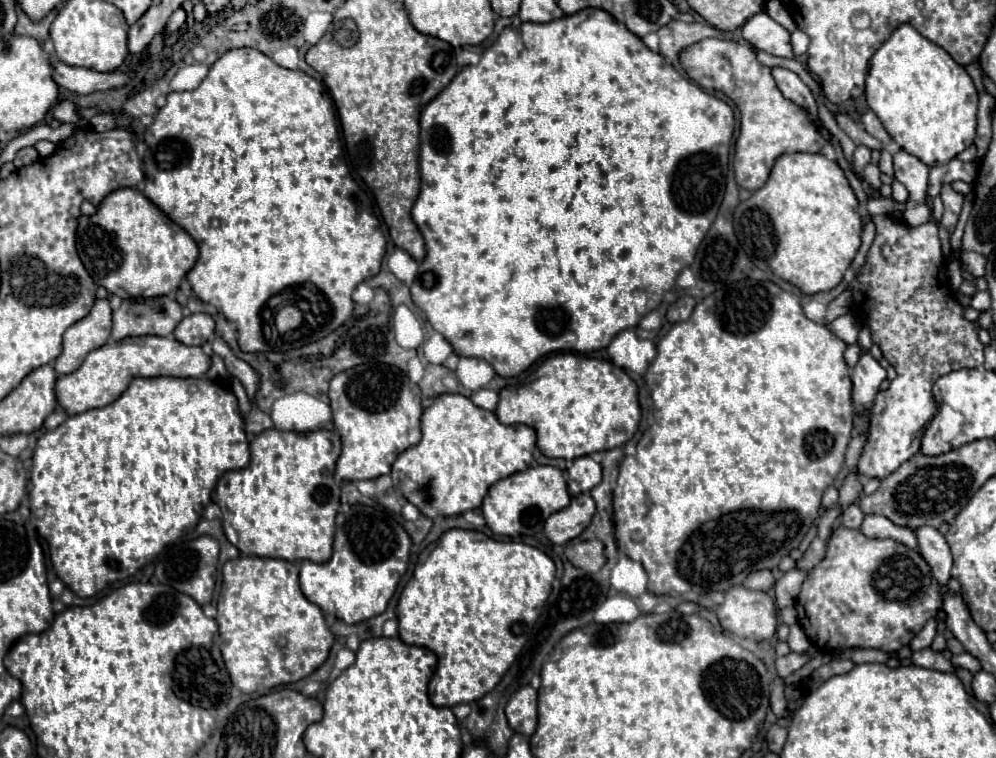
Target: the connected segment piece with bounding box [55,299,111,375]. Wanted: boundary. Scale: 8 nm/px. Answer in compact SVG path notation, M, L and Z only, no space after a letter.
M97 299L91 313L73 323L63 335L63 351L55 361L59 375L73 373L81 367L85 355L107 343L111 335L111 305L107 299Z

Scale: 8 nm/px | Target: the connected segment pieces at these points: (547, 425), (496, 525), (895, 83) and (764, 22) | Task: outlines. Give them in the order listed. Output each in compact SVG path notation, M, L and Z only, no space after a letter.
M557 353L543 361L535 381L521 385L519 389L503 387L499 391L499 403L495 415L503 425L523 423L533 427L537 431L537 447L543 455L577 459L583 455L591 455L595 451L607 451L627 443L637 431L641 409L637 401L637 385L621 367L615 367L611 361L579 353Z
M537 465L493 483L489 487L489 493L483 499L481 511L487 527L495 535L521 539L523 535L541 533L547 517L559 509L565 509L567 505L569 505L569 493L567 493L563 471L549 465Z
M899 25L871 57L865 95L893 141L929 167L945 165L973 145L979 93L969 73L911 25Z
M765 11L749 17L741 27L741 35L749 45L753 45L753 49L759 49L777 57L789 57L789 59L793 57L789 31L783 29L779 23L775 23Z

